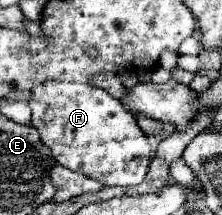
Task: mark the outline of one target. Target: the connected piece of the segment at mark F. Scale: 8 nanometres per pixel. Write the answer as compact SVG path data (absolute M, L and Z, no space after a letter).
M43 83L29 99L31 125L51 149L53 159L103 185L139 185L151 163L151 147L137 119L107 91L89 83Z

